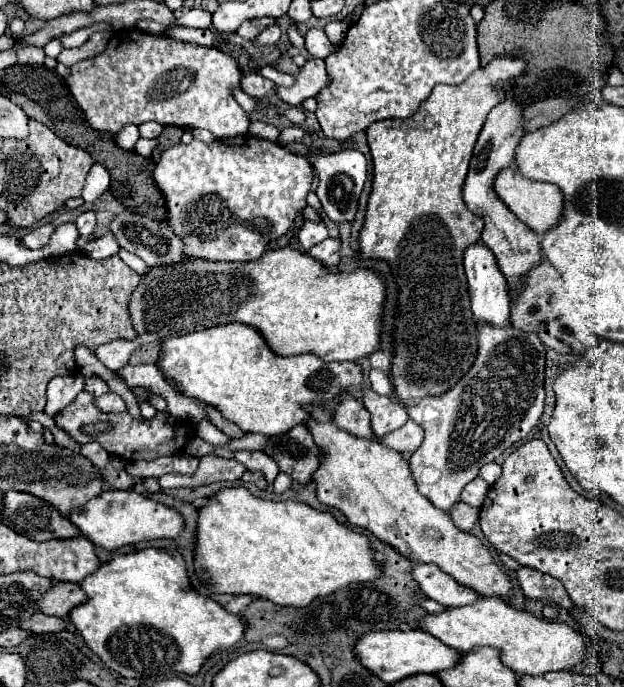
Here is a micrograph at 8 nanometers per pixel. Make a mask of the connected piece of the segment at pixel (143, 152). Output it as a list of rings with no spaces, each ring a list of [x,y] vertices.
[[[140,138],[132,150],[134,150],[136,154],[140,154],[140,156],[148,158],[148,156],[152,154],[152,150],[154,150],[154,148],[156,148],[156,140],[144,140],[144,138]]]

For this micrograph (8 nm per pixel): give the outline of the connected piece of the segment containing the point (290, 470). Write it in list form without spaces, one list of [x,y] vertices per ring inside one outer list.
[[[298,424],[288,432],[268,436],[264,452],[278,464],[282,472],[290,474],[298,482],[310,482],[312,472],[318,468],[320,450],[304,424]]]

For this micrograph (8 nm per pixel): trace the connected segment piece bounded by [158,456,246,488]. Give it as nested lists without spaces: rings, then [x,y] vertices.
[[[204,456],[200,458],[198,474],[180,476],[180,474],[166,474],[158,478],[160,488],[178,488],[178,486],[202,486],[210,482],[236,482],[246,472],[246,466],[238,460],[224,460],[218,456]]]

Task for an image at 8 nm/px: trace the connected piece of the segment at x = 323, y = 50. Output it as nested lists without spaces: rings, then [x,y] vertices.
[[[310,28],[310,30],[306,32],[304,40],[306,40],[304,48],[306,48],[306,50],[310,52],[310,56],[314,56],[314,58],[326,58],[326,56],[330,56],[332,52],[338,50],[338,46],[334,46],[334,44],[328,40],[328,36],[324,34],[324,30],[318,30],[318,28]]]

